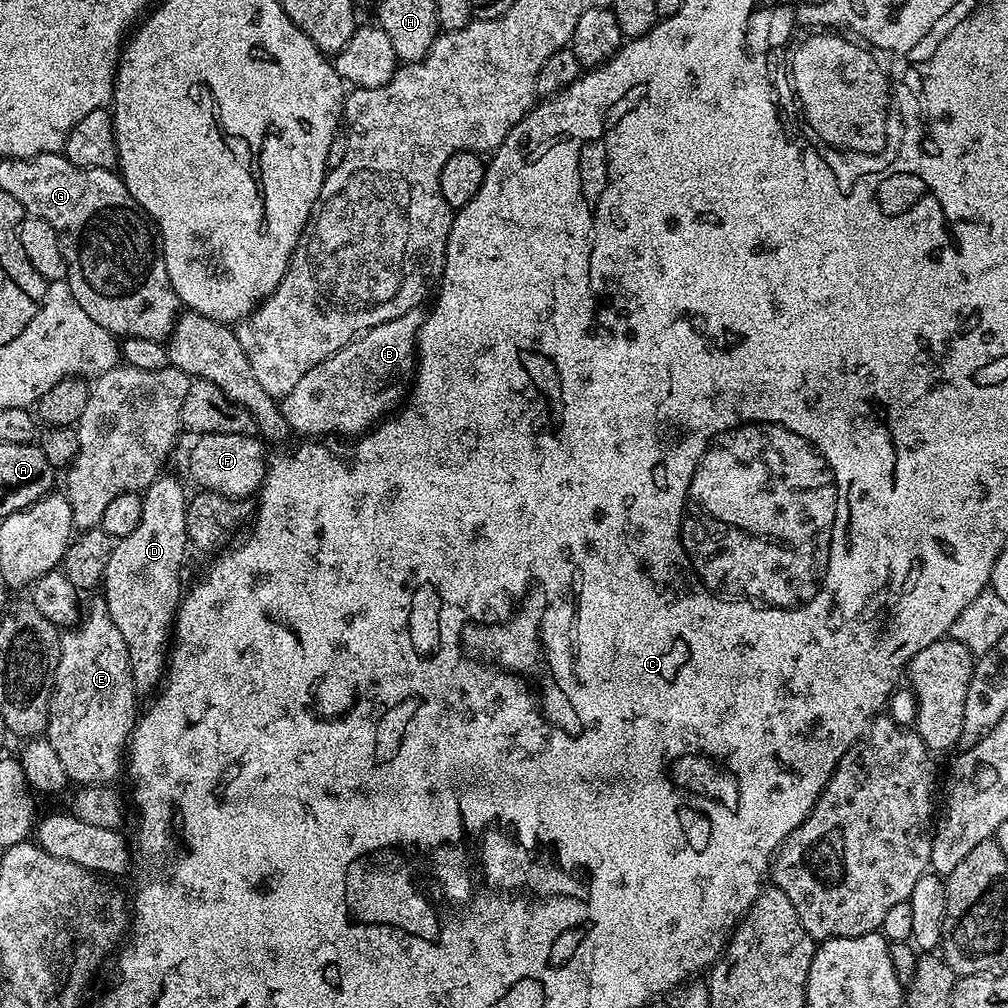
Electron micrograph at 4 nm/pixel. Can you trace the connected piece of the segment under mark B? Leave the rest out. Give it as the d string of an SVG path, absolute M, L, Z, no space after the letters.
M412 308L406 314L390 322L382 322L369 332L351 340L345 348L338 350L326 362L318 362L314 370L305 376L280 401L280 413L286 418L293 433L301 432L304 438L356 438L373 429L381 420L393 415L403 405L406 393L414 379L416 370L416 335L424 321L425 313Z

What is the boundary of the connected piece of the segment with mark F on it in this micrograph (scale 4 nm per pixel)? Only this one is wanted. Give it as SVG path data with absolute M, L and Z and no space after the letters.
M207 432L195 440L197 442L190 452L188 468L201 489L233 499L247 499L259 491L268 462L266 456L264 460L265 445L255 435Z

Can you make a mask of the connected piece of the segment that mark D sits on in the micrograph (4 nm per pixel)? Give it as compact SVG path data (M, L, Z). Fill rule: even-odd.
M161 474L152 485L144 489L142 518L132 533L126 534L126 538L113 543L110 562L106 562L106 574L102 581L103 602L108 608L114 626L118 626L118 630L122 634L122 642L126 642L132 671L132 685L140 694L155 693L166 675L166 665L170 659L170 641L174 636L176 611L179 610L182 599L180 571L183 570L184 559L190 552L186 532L189 497L186 493L184 494L183 486L174 477L168 475Z

